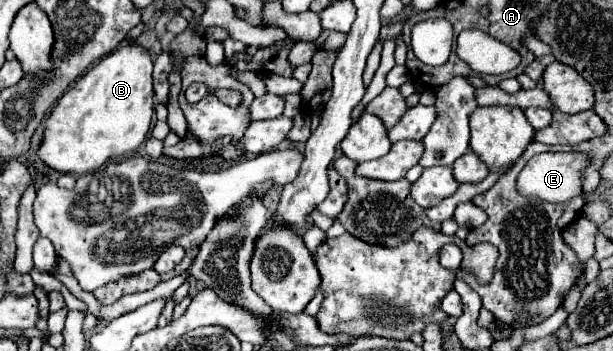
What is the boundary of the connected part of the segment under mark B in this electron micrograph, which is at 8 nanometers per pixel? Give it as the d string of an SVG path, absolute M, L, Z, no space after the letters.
M138 43L120 47L106 55L72 89L68 89L50 111L36 155L58 173L88 175L100 171L110 159L134 153L150 131L154 113L152 59Z

